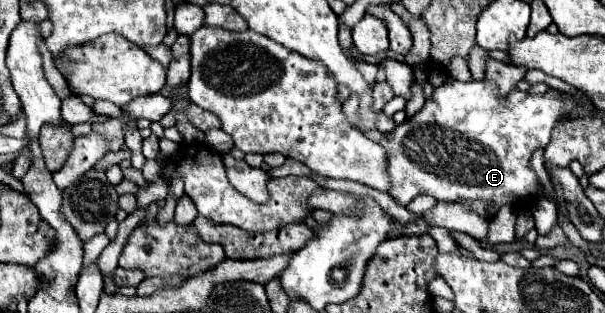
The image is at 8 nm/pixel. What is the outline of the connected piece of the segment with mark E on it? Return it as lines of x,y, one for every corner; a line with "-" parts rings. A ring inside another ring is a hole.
487,79
471,83
443,83
433,91
433,99
425,101
421,111
381,139
381,145
387,149
393,183
389,195
401,205
407,205
417,195
431,195
437,201
447,203
483,201
491,211
499,211
503,205
519,205
527,197
535,201
543,197
543,185
539,183
537,173
531,169
531,155
535,149
549,145
553,129
563,123
565,117
573,117
573,111
577,111
575,105
577,101
573,101
571,95
565,97
565,93
557,89
549,89
543,95
531,95
529,91
519,91
513,87
505,97
501,97
495,81

